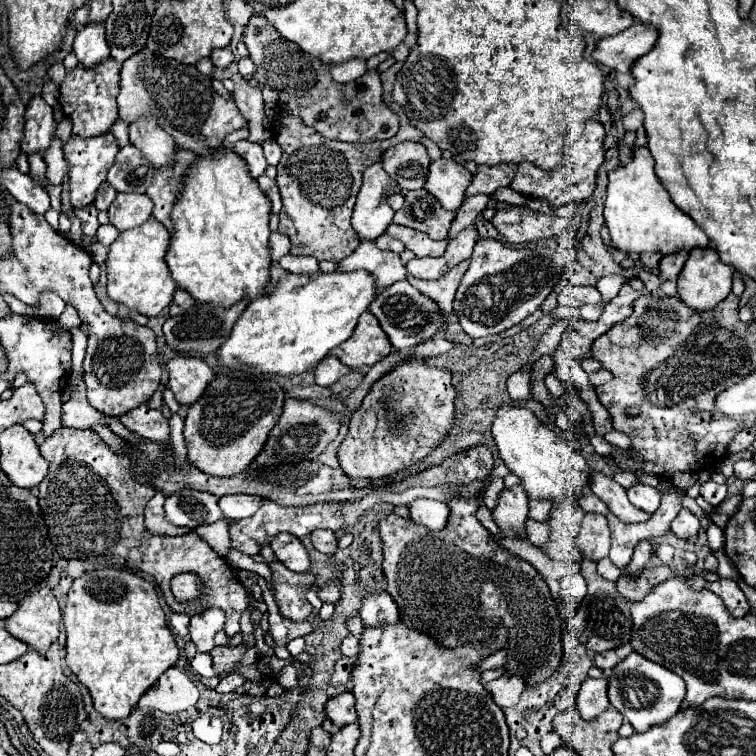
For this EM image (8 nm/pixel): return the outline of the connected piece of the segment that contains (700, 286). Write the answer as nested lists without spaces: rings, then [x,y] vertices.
[[[692,248],[676,280],[678,296],[690,308],[714,308],[730,294],[734,272],[730,264],[720,262],[714,248]]]

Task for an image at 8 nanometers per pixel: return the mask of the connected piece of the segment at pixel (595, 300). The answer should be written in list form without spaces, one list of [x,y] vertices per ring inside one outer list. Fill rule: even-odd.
[[[566,286],[558,294],[558,304],[580,308],[584,304],[600,304],[602,296],[594,286]]]

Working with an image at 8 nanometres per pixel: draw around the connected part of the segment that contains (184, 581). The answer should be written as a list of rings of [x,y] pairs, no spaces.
[[[178,574],[172,580],[172,592],[178,602],[194,602],[200,596],[200,584],[198,578],[192,574]]]

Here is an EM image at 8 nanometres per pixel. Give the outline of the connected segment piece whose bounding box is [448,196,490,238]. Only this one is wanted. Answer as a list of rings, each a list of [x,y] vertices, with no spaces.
[[[470,196],[470,198],[464,198],[464,202],[458,208],[458,214],[456,214],[454,222],[452,222],[452,228],[450,228],[450,236],[448,238],[456,236],[460,230],[464,230],[466,226],[474,224],[476,218],[480,216],[480,212],[486,208],[488,200],[490,200],[490,196]]]

